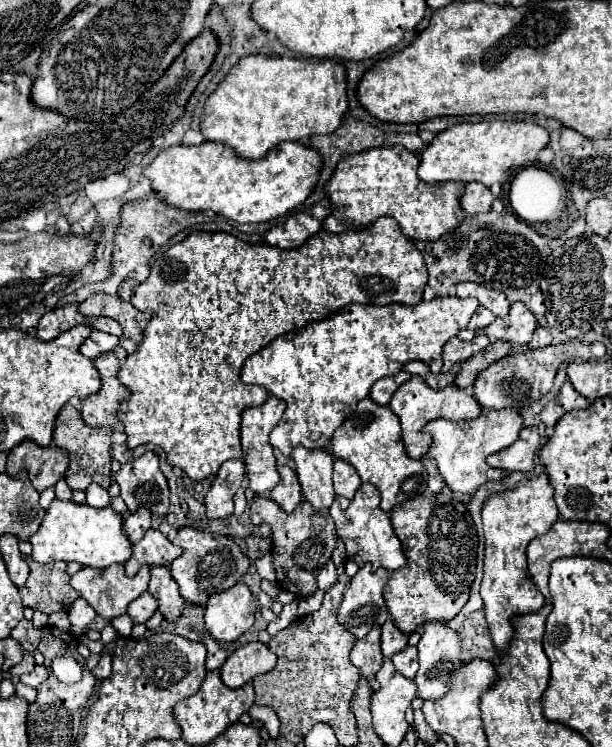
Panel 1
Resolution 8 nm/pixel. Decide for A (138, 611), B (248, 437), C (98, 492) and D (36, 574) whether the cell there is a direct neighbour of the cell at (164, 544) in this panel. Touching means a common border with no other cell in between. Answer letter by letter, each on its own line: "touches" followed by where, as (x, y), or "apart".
A: apart
B: apart
C: apart
D: apart

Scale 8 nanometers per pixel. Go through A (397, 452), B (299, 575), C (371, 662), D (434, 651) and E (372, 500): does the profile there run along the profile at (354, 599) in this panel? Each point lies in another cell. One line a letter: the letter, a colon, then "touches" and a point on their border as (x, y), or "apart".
A: apart
B: apart
C: touches (369, 630)
D: apart
E: touches (375, 568)

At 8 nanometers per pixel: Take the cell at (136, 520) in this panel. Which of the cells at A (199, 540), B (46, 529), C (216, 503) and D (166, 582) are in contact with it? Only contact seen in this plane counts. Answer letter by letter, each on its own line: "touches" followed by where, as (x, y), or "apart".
A: apart
B: touches (125, 532)
C: apart
D: apart

